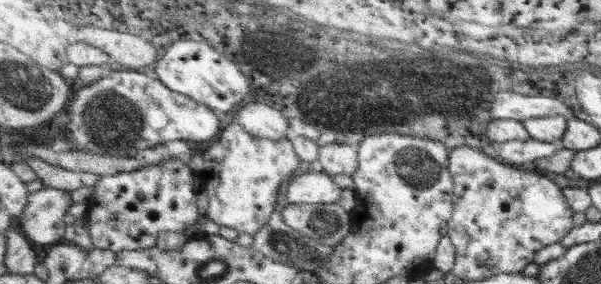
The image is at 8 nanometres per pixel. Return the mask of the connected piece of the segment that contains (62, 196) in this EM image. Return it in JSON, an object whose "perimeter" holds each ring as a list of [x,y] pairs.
{"perimeter":[[[43,187],[31,192],[23,216],[16,220],[19,229],[30,240],[40,245],[64,243],[68,231],[67,213],[75,205],[70,191]]]}

